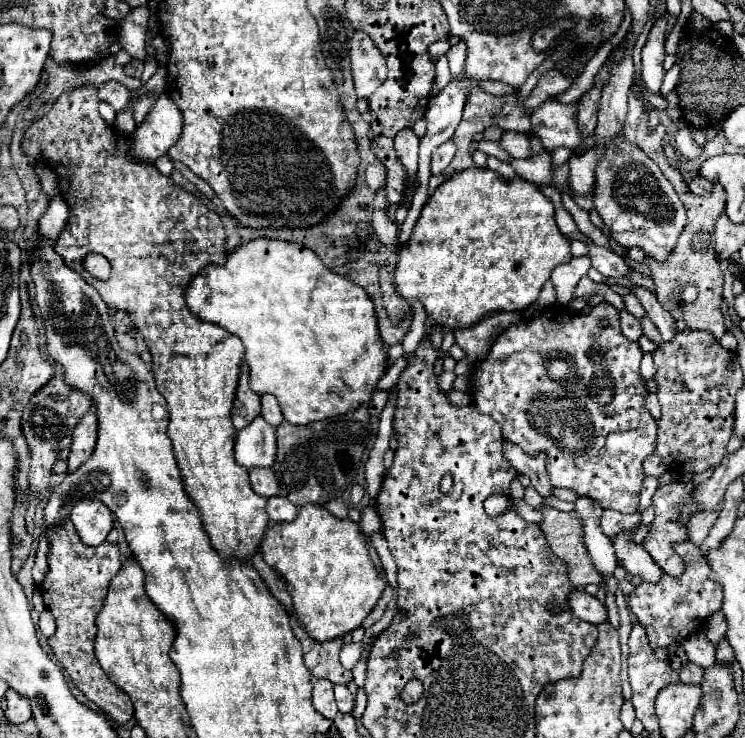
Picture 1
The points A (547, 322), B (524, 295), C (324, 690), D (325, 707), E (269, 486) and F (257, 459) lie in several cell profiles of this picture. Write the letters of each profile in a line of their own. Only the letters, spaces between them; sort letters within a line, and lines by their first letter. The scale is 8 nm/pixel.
A
B
C D
E
F

